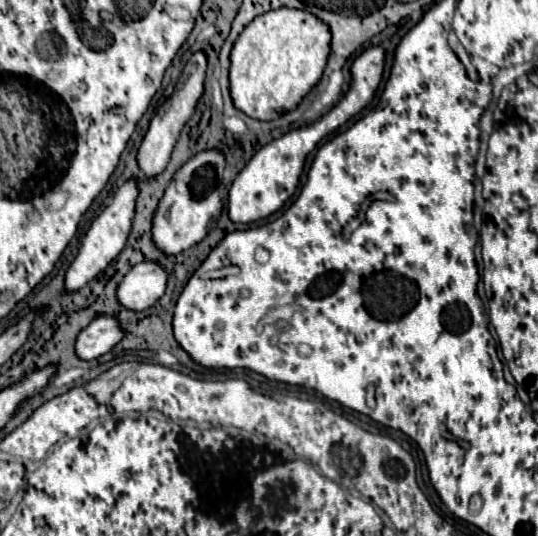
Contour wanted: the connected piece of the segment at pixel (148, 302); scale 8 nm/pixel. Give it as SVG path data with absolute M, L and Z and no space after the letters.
M159 263L135 265L117 287L117 301L129 311L145 311L157 303L167 285L167 273Z

